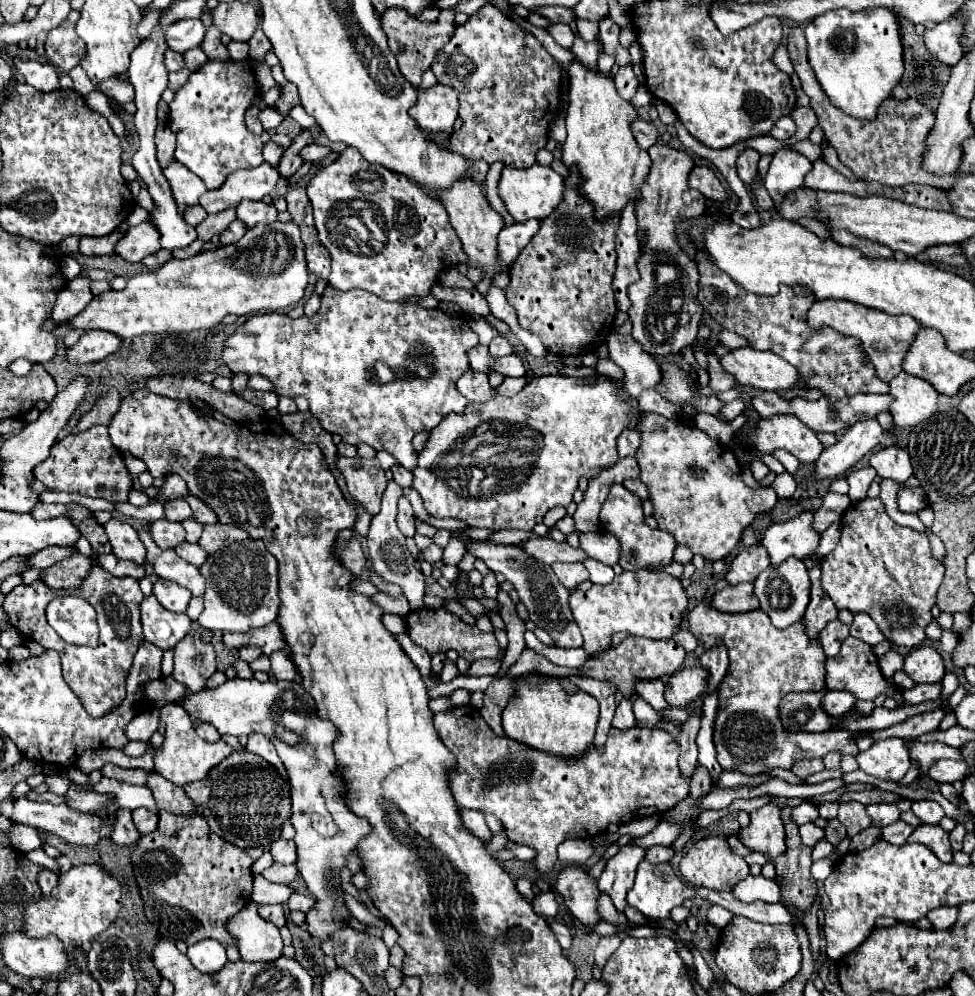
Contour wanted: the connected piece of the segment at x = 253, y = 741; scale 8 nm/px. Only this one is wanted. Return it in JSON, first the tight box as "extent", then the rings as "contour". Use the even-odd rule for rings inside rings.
{"extent":[246,733,286,771],"contour":[[[250,733],[250,735],[248,735],[248,745],[246,745],[246,749],[248,749],[250,753],[262,755],[262,757],[264,757],[268,763],[272,763],[278,771],[286,771],[286,769],[282,767],[280,757],[276,755],[276,749],[272,747],[272,741],[270,741],[268,737],[264,737],[262,733]]]}

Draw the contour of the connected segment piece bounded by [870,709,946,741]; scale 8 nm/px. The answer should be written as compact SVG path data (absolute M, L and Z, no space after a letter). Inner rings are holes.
M936 709L936 711L930 711L930 713L922 713L922 715L912 715L912 717L908 717L906 721L902 721L902 723L898 723L898 725L892 725L892 727L888 727L888 729L872 731L870 737L872 737L874 741L886 739L886 737L916 739L916 737L920 737L920 735L924 735L924 733L936 729L944 715L946 715L944 709Z

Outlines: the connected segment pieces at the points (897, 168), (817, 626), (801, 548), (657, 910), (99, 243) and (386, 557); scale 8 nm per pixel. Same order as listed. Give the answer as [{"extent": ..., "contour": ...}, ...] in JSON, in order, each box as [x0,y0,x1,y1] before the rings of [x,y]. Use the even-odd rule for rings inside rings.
[{"extent":[788,27,956,189],"contour":[[[794,27],[792,35],[788,37],[788,53],[790,61],[794,65],[796,75],[802,81],[802,89],[806,95],[810,95],[812,103],[810,107],[818,115],[818,125],[824,131],[824,137],[832,147],[836,149],[840,161],[858,177],[864,181],[878,181],[882,185],[898,187],[908,183],[920,183],[920,185],[932,185],[936,189],[948,189],[956,181],[956,175],[950,175],[948,179],[936,179],[934,175],[926,175],[920,171],[920,155],[924,153],[924,137],[934,125],[934,113],[916,103],[914,99],[898,101],[898,99],[886,99],[880,109],[876,121],[860,121],[838,107],[834,107],[824,91],[820,91],[820,85],[816,83],[816,77],[812,75],[812,67],[808,63],[808,51],[806,51],[806,39],[802,33],[802,27]]]},{"extent":[804,565,838,637],"contour":[[[820,565],[810,569],[810,581],[812,581],[812,593],[810,593],[808,609],[804,613],[804,621],[806,621],[808,633],[816,637],[826,627],[828,621],[836,619],[838,609],[820,585]]]},{"extent":[762,511,820,565],"contour":[[[804,511],[786,523],[774,523],[764,531],[762,545],[770,553],[772,565],[780,565],[788,557],[806,559],[820,545],[820,533],[812,527],[813,513]]]},{"extent":[628,859,694,919],"contour":[[[646,859],[638,865],[634,887],[628,891],[628,903],[632,907],[636,907],[640,913],[644,913],[646,917],[650,917],[650,919],[668,919],[672,907],[682,905],[684,899],[692,899],[692,897],[694,897],[694,887],[686,885],[680,877],[676,877],[670,863],[654,865]]]},{"extent":[80,221,128,255],"contour":[[[124,221],[116,231],[104,237],[82,237],[80,239],[80,253],[84,255],[112,255],[120,237],[128,231],[128,221]]]},{"extent":[368,481,424,607],"contour":[[[394,481],[388,483],[386,493],[382,497],[382,509],[378,515],[372,517],[372,525],[368,531],[368,553],[370,553],[370,565],[372,569],[386,581],[386,583],[396,583],[404,589],[404,595],[410,601],[410,607],[424,607],[422,599],[424,599],[424,575],[422,571],[416,567],[416,559],[410,553],[410,549],[406,547],[406,537],[400,533],[400,529],[396,527],[396,501],[402,495],[402,487],[396,485]]]}]

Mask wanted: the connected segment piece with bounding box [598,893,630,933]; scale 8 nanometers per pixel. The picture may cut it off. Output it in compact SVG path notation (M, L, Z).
M600 893L600 897L598 897L598 913L600 913L600 917L602 917L604 921L614 923L614 925L620 925L620 927L624 929L624 933L628 933L628 931L630 931L626 915L624 915L622 911L618 911L618 909L616 909L616 905L614 905L614 903L612 903L612 899L610 899L610 895Z

